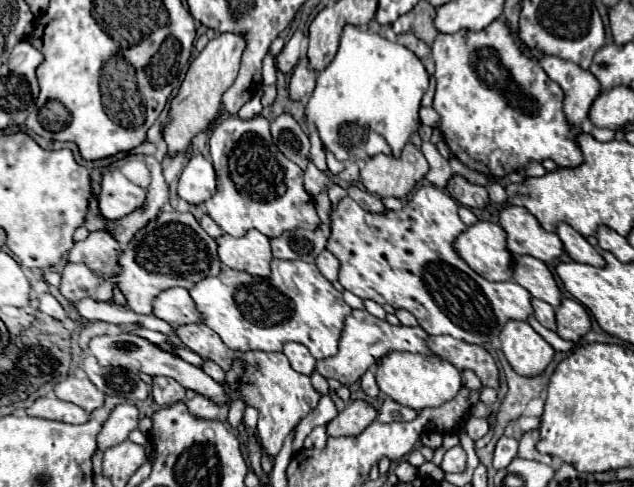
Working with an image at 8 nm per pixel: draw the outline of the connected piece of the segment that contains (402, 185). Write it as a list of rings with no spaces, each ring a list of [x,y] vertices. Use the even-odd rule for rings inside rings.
[[[407,144],[401,158],[377,154],[361,166],[361,184],[379,198],[405,198],[427,174],[429,166],[421,150]]]

